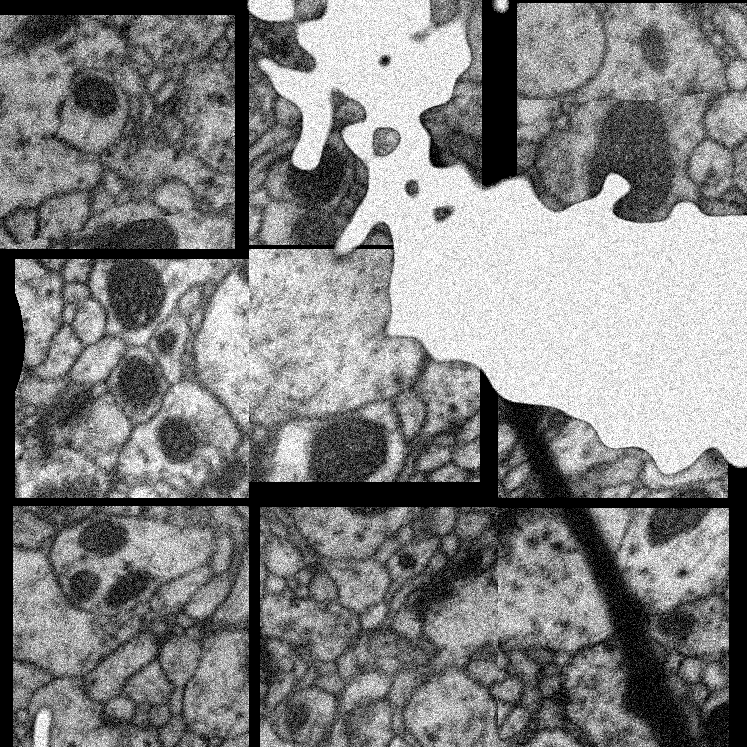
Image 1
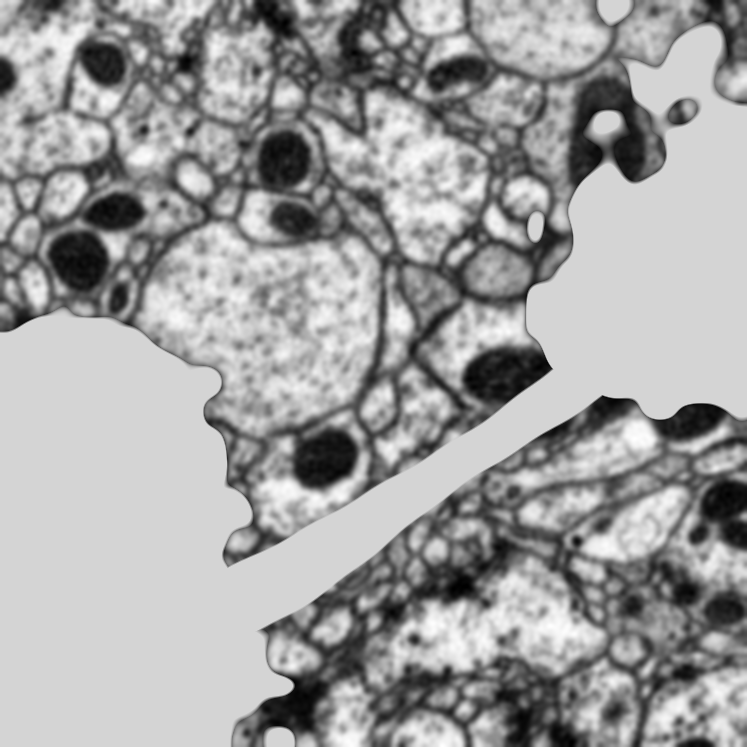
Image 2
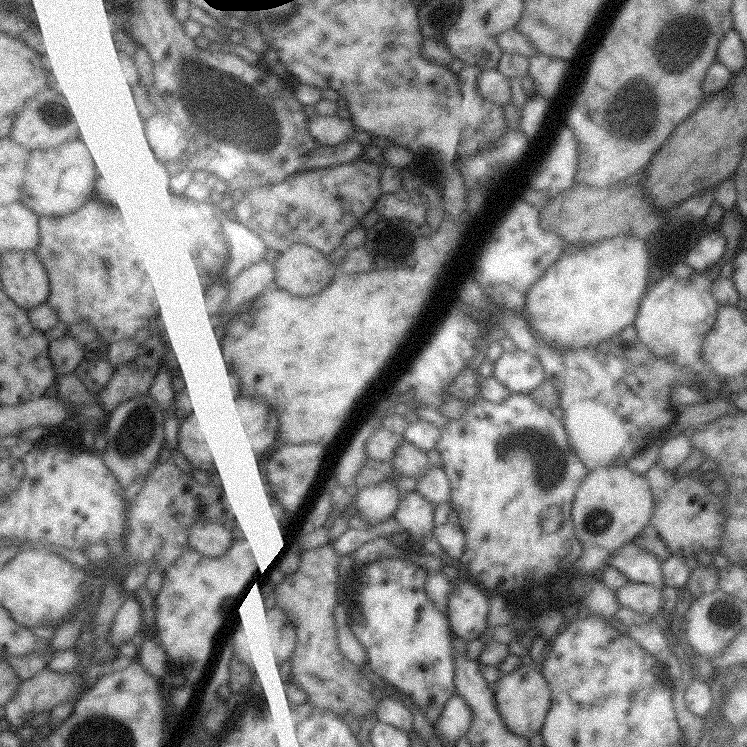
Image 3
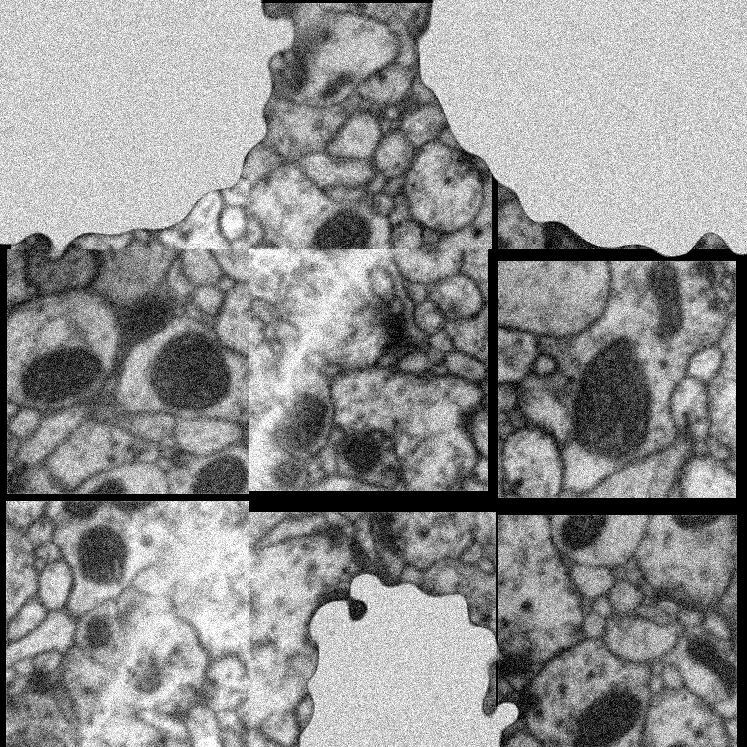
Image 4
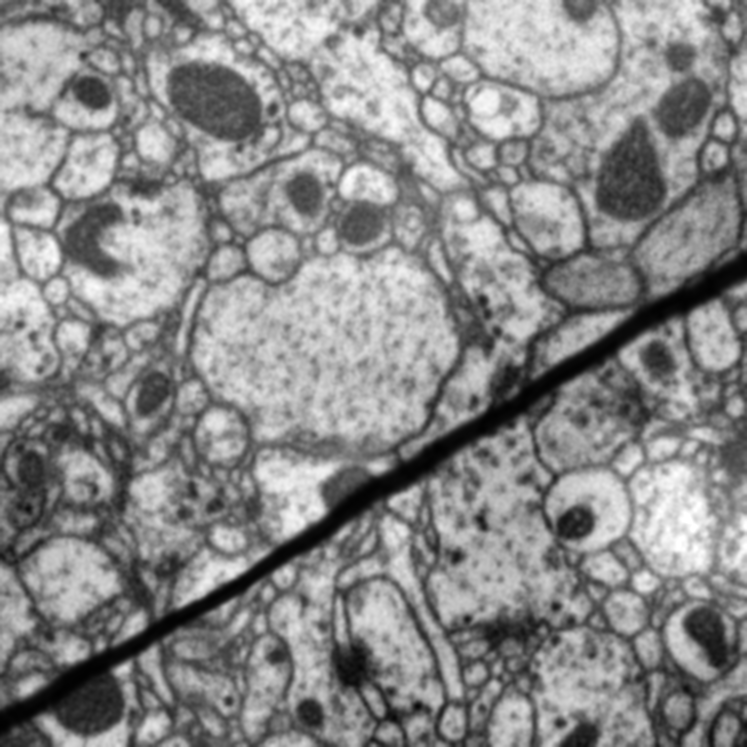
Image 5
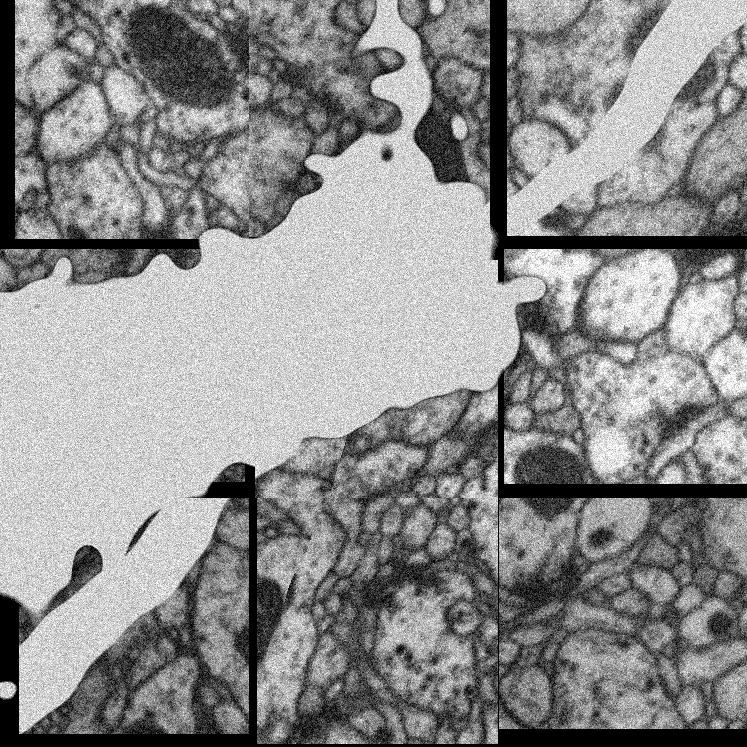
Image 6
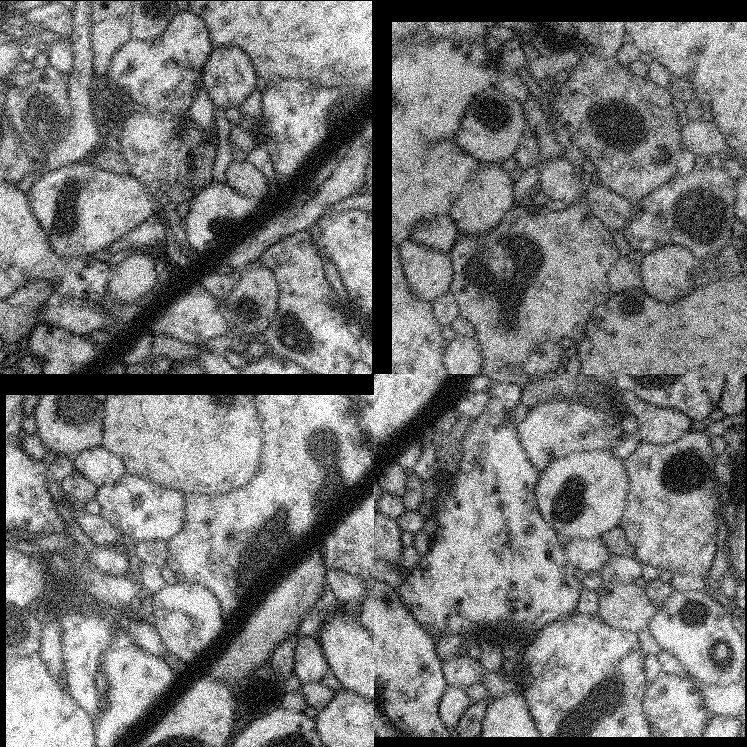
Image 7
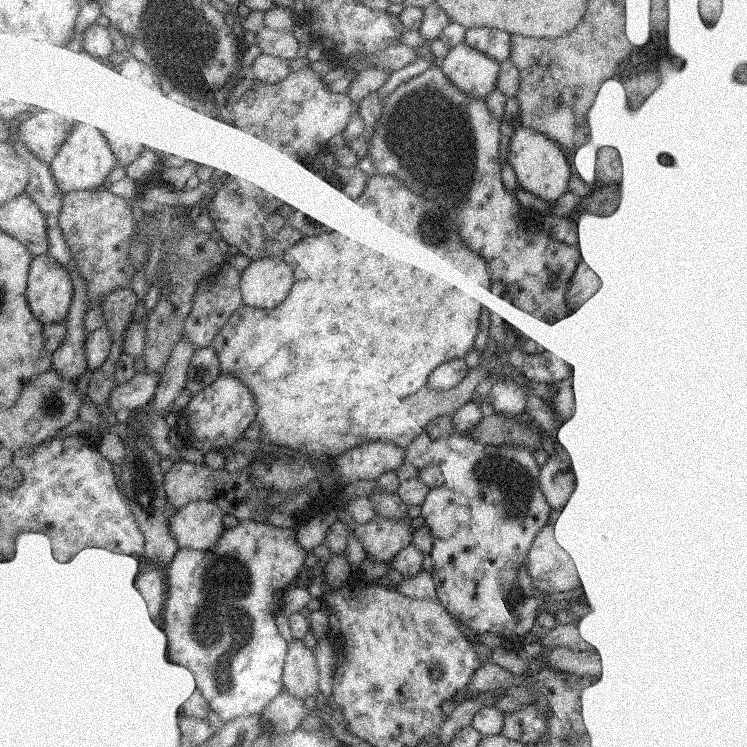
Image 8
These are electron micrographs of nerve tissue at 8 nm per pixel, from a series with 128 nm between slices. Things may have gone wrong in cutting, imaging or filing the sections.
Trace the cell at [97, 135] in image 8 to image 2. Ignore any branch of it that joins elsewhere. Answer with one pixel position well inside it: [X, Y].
[65, 191]

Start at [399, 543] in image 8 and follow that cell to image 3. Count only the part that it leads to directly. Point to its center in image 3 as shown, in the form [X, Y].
[377, 502]

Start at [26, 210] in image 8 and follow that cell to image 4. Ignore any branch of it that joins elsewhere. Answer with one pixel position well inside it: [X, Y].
[285, 729]

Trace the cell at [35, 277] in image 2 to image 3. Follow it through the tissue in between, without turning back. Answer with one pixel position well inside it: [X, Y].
[65, 354]

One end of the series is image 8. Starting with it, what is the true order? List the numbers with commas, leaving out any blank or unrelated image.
8, 6, 3, 5, 7, 4, 1, 2

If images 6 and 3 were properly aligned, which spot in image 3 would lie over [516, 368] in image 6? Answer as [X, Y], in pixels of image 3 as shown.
[481, 339]

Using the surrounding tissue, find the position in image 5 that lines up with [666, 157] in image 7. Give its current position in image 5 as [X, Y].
[274, 138]

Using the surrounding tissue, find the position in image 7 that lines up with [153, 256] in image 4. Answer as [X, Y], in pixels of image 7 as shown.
[250, 646]

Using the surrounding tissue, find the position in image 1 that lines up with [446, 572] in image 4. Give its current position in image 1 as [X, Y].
[194, 61]

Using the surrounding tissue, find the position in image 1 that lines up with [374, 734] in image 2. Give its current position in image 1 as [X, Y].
[393, 708]

